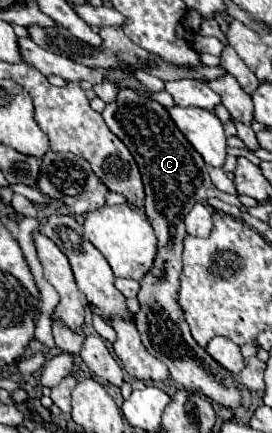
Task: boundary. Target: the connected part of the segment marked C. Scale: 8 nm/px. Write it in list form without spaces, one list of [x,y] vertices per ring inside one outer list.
[[[118,86],[118,96],[116,96],[116,102],[114,102],[114,118],[106,118],[104,122],[110,128],[110,132],[116,134],[126,144],[126,148],[130,150],[130,154],[134,156],[134,160],[138,164],[138,170],[140,170],[142,182],[144,182],[144,190],[146,190],[144,210],[146,210],[146,216],[148,216],[152,228],[156,230],[156,236],[158,236],[158,254],[156,254],[156,260],[154,260],[154,268],[152,268],[152,272],[148,272],[142,278],[142,282],[140,282],[142,286],[140,286],[140,292],[138,292],[140,312],[136,314],[136,324],[138,324],[142,342],[148,348],[148,352],[152,352],[152,356],[156,356],[158,360],[162,360],[168,366],[170,378],[174,382],[182,384],[186,390],[204,394],[206,398],[214,400],[216,404],[220,404],[224,408],[236,410],[236,408],[242,406],[242,390],[240,390],[242,386],[234,380],[232,372],[222,368],[204,348],[200,348],[192,340],[190,328],[188,328],[188,324],[184,324],[184,316],[180,316],[180,304],[176,304],[176,288],[180,288],[178,276],[182,272],[182,240],[186,236],[184,216],[190,212],[190,208],[196,202],[204,202],[208,198],[218,198],[222,202],[234,204],[234,206],[242,206],[242,204],[240,204],[238,196],[224,194],[212,184],[212,180],[208,176],[208,166],[202,160],[202,156],[192,148],[192,144],[178,130],[178,126],[174,124],[174,120],[168,114],[168,110],[162,104],[158,104],[156,100],[152,100],[148,94]]]

